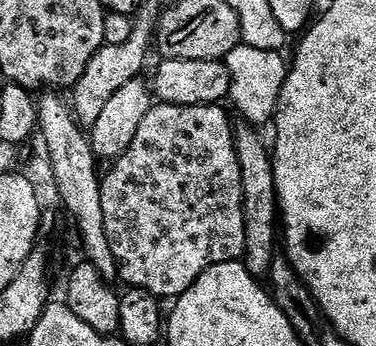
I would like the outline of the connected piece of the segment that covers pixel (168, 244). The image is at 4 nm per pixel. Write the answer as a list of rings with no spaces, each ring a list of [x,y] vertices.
[[[168,102],[152,105],[151,111],[141,120],[133,144],[129,144],[120,158],[114,159],[111,171],[101,178],[103,188],[103,211],[111,235],[111,251],[119,262],[119,278],[127,281],[131,288],[147,290],[160,300],[174,300],[191,287],[211,266],[219,262],[233,262],[245,255],[245,208],[243,207],[243,185],[241,184],[241,164],[235,147],[233,118],[223,111],[222,105],[214,106],[174,106]]]

